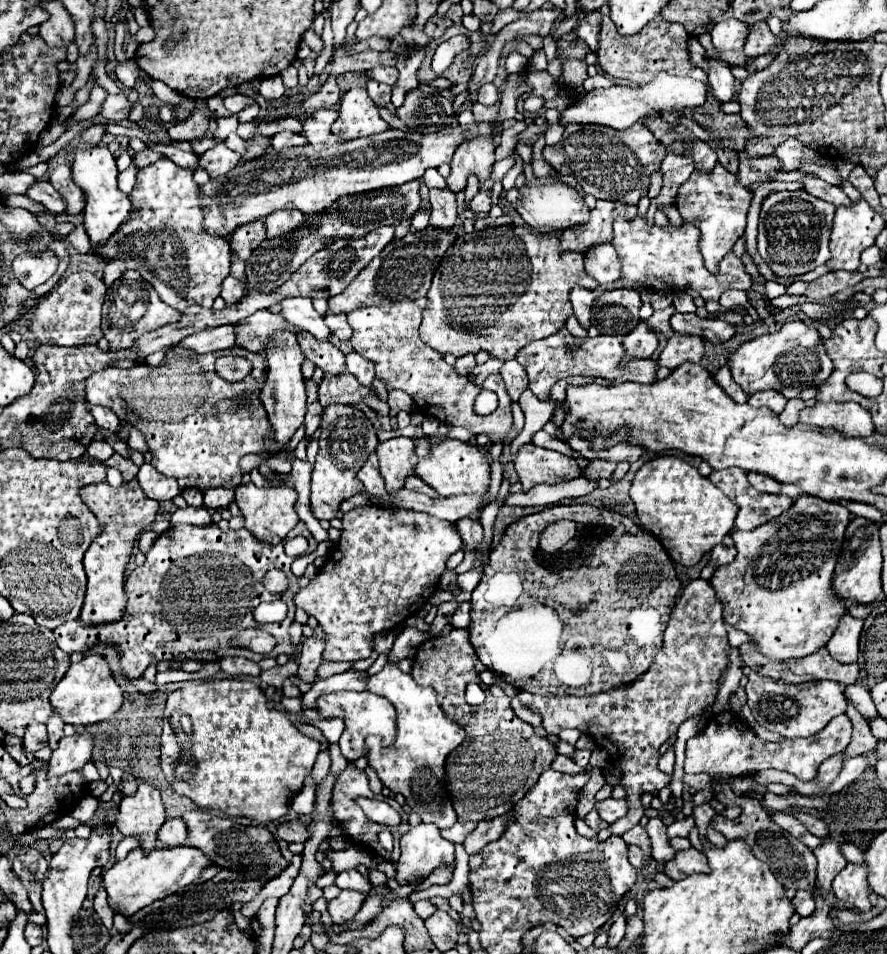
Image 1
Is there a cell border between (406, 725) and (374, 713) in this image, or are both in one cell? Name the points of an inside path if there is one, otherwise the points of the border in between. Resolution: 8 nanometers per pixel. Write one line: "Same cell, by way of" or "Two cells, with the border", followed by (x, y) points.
Two cells, with the border (394, 742), (396, 738), (396, 712), (394, 710), (393, 704), (390, 704), (390, 701), (386, 700), (385, 697), (381, 697), (375, 694)

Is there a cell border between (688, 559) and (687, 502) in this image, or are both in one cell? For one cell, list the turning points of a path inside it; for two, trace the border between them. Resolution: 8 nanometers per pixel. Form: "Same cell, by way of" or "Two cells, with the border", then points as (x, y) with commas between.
Same cell, by way of (683, 545), (699, 518)

